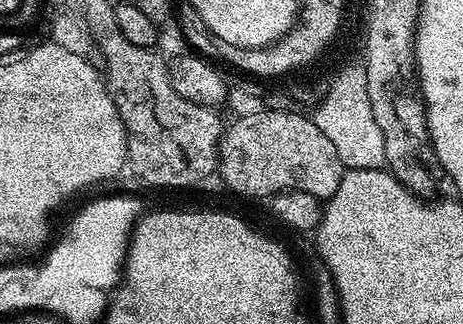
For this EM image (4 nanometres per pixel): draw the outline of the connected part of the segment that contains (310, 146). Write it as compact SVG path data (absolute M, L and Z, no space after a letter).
M301 111L254 112L248 117L239 116L235 124L225 129L221 144L218 147L217 175L234 192L242 196L266 196L273 198L280 192L307 192L325 202L332 194L336 194L336 186L340 186L344 167L336 148L328 142L328 137L314 124L309 115Z

